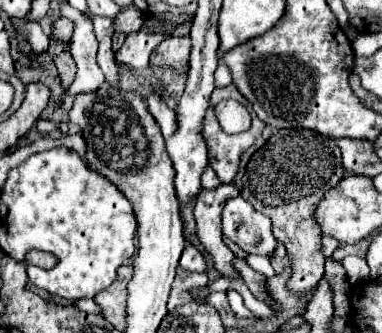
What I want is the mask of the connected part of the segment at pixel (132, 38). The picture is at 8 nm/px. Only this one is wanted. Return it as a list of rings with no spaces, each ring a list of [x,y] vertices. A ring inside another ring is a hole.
[[[140,29],[136,33],[130,33],[126,37],[124,45],[120,47],[120,51],[116,53],[116,59],[118,59],[118,63],[132,65],[136,75],[140,74],[140,79],[147,79],[151,76],[150,53],[162,39],[166,39],[166,31],[146,33],[144,29]]]

